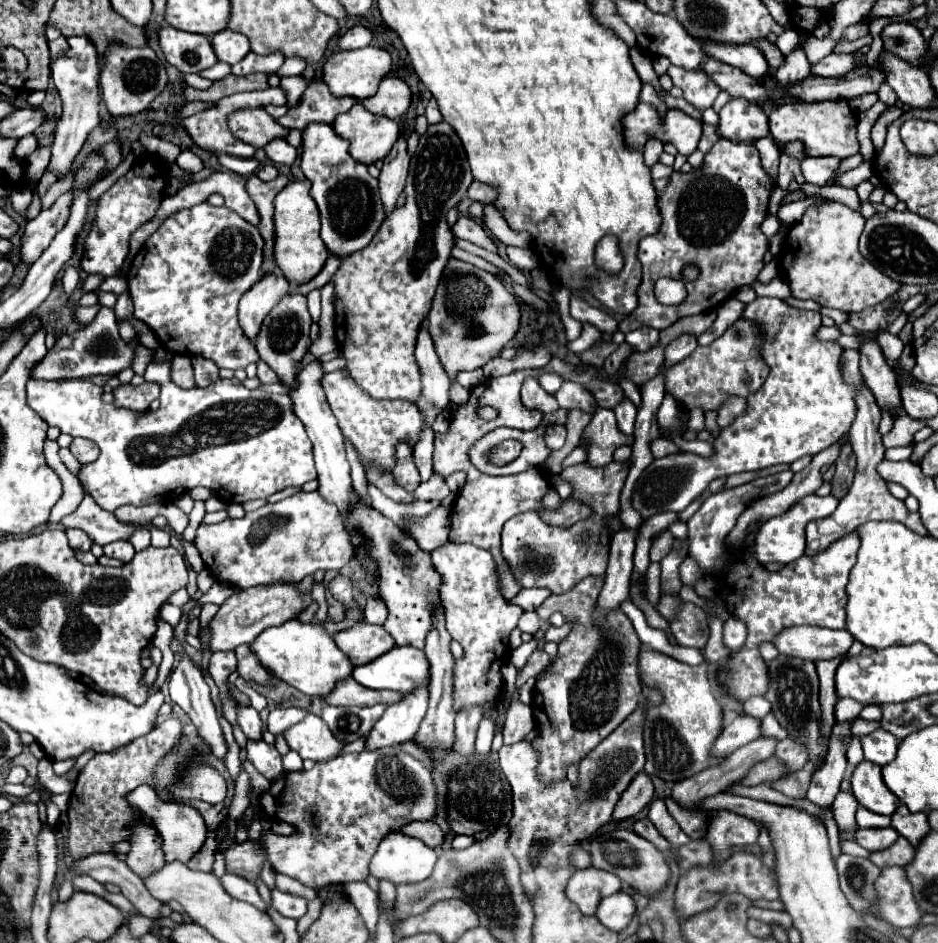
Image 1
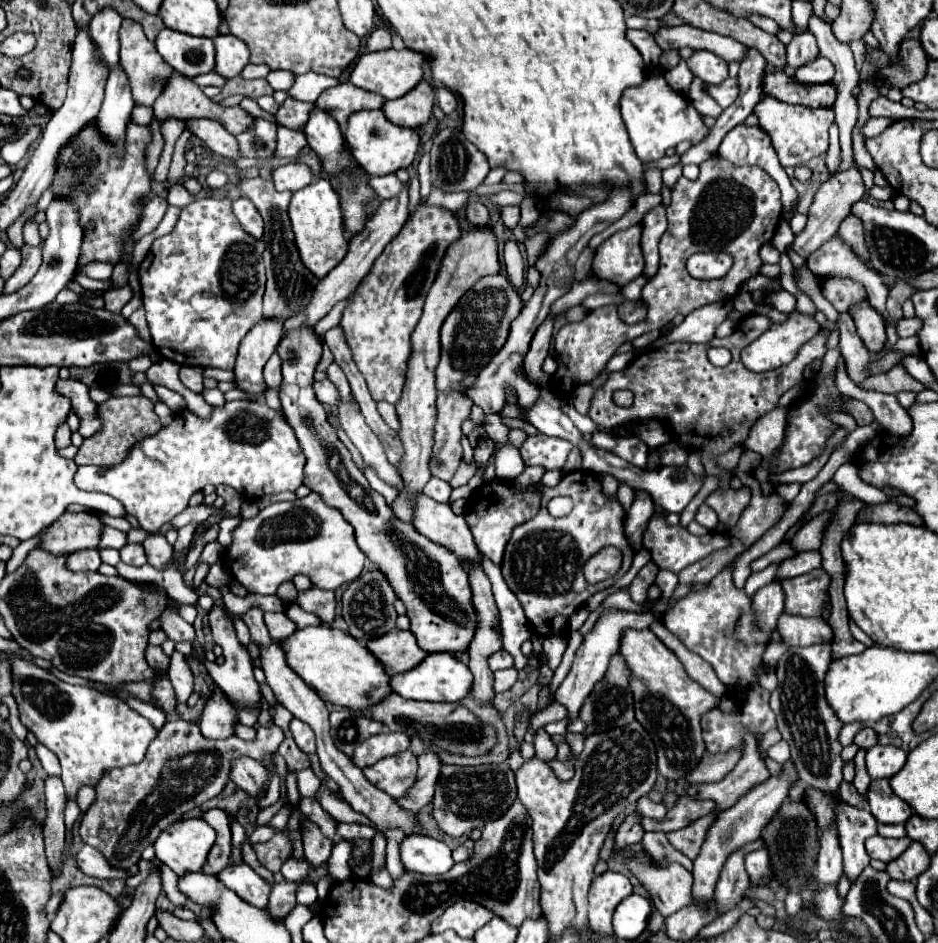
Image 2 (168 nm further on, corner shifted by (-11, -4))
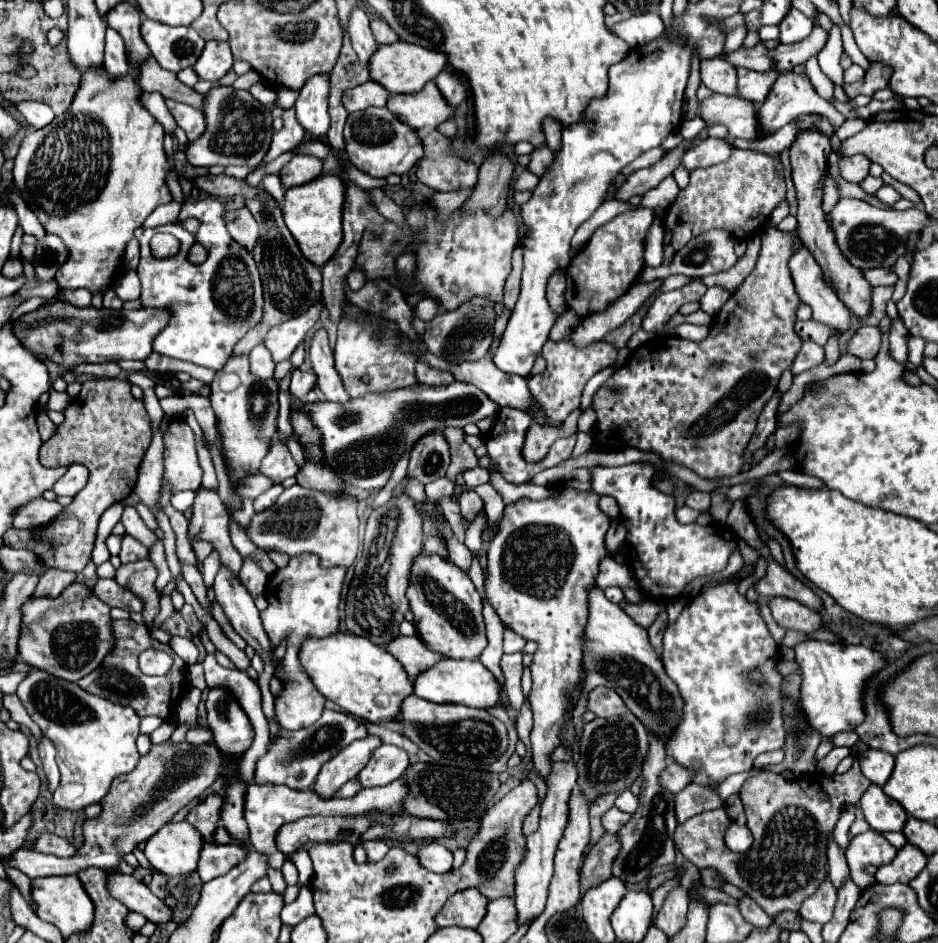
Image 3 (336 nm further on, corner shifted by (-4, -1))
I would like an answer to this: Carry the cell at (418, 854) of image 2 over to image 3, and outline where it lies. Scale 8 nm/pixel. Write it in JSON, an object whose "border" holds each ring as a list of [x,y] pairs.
{"border":[[[439,842],[423,844],[423,850],[419,852],[417,858],[431,872],[449,872],[451,864],[453,864],[453,854]]]}

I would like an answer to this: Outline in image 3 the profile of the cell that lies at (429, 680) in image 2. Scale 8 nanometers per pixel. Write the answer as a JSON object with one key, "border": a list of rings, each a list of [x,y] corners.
{"border":[[[443,658],[439,664],[429,668],[421,676],[417,676],[413,686],[415,686],[415,696],[425,698],[429,702],[439,702],[439,704],[465,704],[469,708],[487,710],[493,706],[503,706],[505,702],[503,686],[479,660],[467,662],[467,660]]]}

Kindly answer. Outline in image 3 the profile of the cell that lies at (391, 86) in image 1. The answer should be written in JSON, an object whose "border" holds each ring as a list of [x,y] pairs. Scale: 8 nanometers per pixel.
{"border":[[[435,82],[425,84],[421,92],[393,94],[387,104],[399,120],[405,120],[411,128],[437,128],[441,122],[455,116],[455,108],[443,98]]]}

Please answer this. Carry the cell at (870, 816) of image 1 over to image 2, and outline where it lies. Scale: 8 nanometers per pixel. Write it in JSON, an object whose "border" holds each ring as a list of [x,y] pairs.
{"border":[[[884,823],[878,825],[878,833],[880,833],[882,837],[894,837],[894,839],[906,835],[904,825],[884,825]]]}

